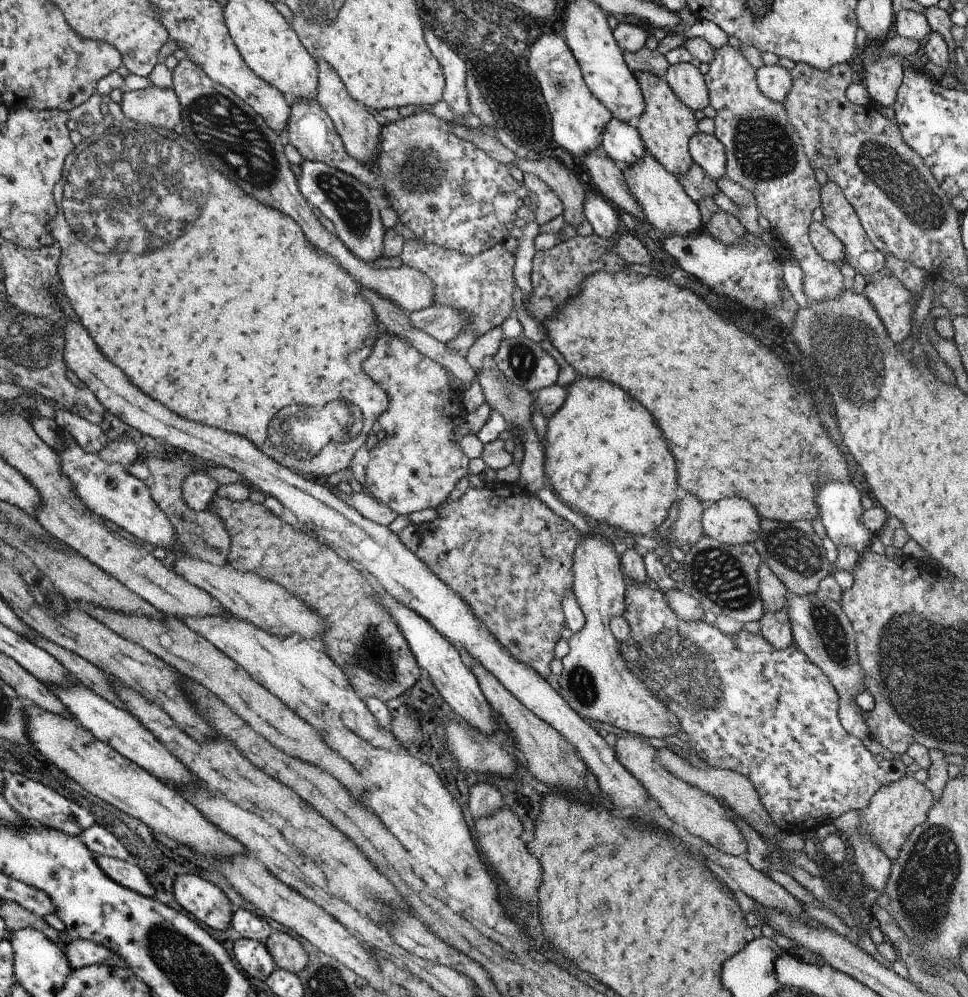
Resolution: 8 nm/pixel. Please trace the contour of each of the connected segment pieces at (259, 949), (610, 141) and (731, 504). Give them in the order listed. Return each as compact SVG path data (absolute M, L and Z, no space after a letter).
M240 937L233 942L232 952L248 976L266 980L277 969L270 951L266 950L262 941Z
M615 117L603 129L601 148L621 169L637 163L646 154L636 126Z
M725 497L706 506L701 524L704 536L711 537L721 544L744 545L758 539L761 520L748 500L741 497Z

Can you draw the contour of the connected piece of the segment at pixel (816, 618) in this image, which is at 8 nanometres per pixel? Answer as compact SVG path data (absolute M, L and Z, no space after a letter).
M822 590L814 595L798 597L788 594L786 608L791 621L793 643L828 678L839 697L839 722L841 726L858 739L871 736L867 718L856 703L859 694L868 692L865 685L865 671L859 662L855 631L840 603L836 603Z

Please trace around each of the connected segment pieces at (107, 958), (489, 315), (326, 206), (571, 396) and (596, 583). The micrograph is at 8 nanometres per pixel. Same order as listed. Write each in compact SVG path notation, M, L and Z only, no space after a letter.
M73 939L65 950L72 970L83 969L90 965L128 968L127 962L104 944L84 939Z
M404 240L404 242L402 253L399 256L404 265L420 270L432 280L435 305L447 305L448 307L456 308L460 312L464 311L465 315L471 318L465 330L460 333L475 331L480 337L491 329L500 327L507 317L514 315L514 298L512 298L512 295L516 287L514 281L515 257L512 252L508 252L504 248L502 243L496 244L492 249L486 250L481 254L469 256L440 247L435 243L418 242L418 240Z
M304 160L298 166L300 193L334 225L334 233L360 260L374 263L383 256L385 227L374 194L362 182L319 161Z
M579 377L570 385L566 386L566 401L555 414L547 420L547 434L545 437L544 454L545 462L544 476L549 483L553 494L558 497L569 508L582 515L592 524L606 522L610 529L619 528L624 532L632 533L633 535L656 535L658 527L667 519L668 510L672 508L672 504L676 502L676 492L678 492L678 482L676 482L676 460L672 456L672 452L668 450L668 442L662 434L662 430L654 424L652 414L638 402L634 400L626 390L622 390L620 386L608 382L608 380L600 380L600 378Z
M595 527L594 533L584 535L573 558L573 594L584 614L585 626L568 640L570 652L562 659L564 669L558 683L562 685L564 700L582 719L608 723L650 740L678 737L681 726L676 716L628 670L622 656L622 642L610 630L610 620L622 617L626 610L626 578L621 558L615 552L615 540L598 532Z

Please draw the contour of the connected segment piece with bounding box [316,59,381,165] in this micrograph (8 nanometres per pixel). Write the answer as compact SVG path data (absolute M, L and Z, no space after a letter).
M318 59L317 65L319 77L316 100L334 122L334 128L342 138L346 152L359 162L373 165L379 147L380 124L376 122L376 118L359 101L356 101L351 96L347 86L343 84L342 78L327 61Z

